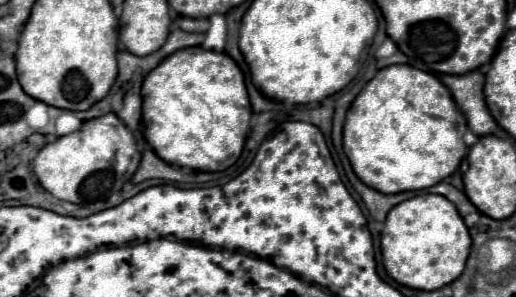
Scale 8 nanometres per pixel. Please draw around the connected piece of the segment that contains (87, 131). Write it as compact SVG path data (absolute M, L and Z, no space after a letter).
M107 113L85 121L79 131L43 145L33 159L33 173L37 175L41 187L53 197L69 203L89 203L97 199L103 201L119 193L137 171L139 161L141 153L137 151L133 133L115 113Z

